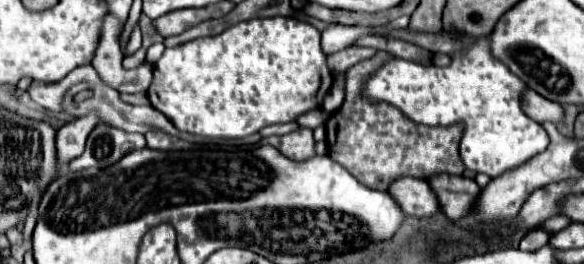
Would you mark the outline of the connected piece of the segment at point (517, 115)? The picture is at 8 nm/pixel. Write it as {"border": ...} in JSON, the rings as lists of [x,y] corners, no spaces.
{"border":[[[478,38],[470,48],[452,56],[452,64],[446,68],[438,66],[420,66],[410,60],[392,58],[388,60],[364,86],[362,94],[370,100],[384,100],[400,108],[410,120],[422,122],[428,126],[448,126],[456,122],[464,122],[464,136],[460,140],[459,154],[464,160],[464,166],[474,172],[484,172],[490,178],[504,174],[506,170],[518,168],[528,162],[532,156],[546,150],[550,138],[546,130],[528,118],[520,108],[520,94],[526,90],[520,78],[516,78],[500,60],[492,58],[488,42]]]}

